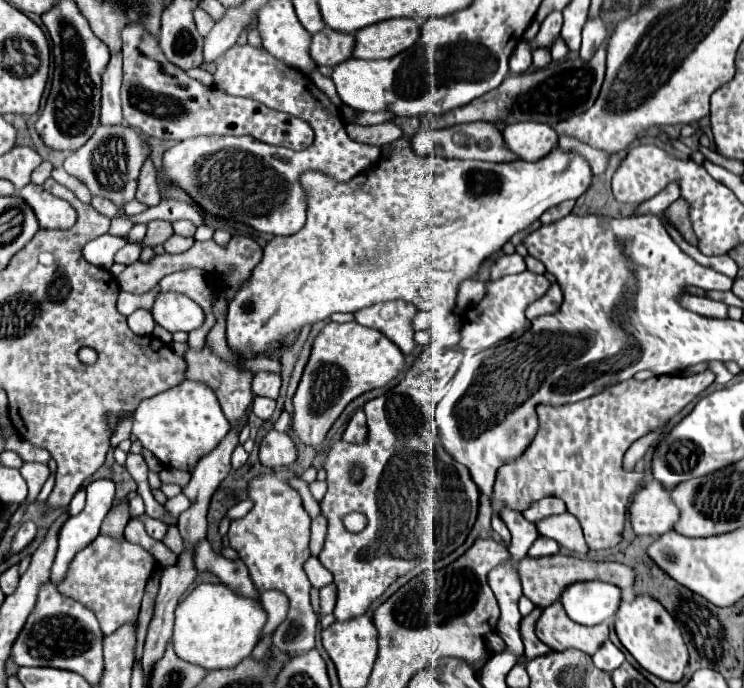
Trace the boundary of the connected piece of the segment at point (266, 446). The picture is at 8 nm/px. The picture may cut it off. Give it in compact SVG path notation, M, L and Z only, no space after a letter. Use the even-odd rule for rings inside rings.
M270 430L260 444L260 462L268 468L290 466L296 460L296 446L286 432Z

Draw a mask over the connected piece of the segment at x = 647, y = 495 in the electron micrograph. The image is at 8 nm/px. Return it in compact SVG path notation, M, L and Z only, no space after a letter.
M650 480L648 486L640 488L634 494L634 502L630 504L630 522L636 534L640 536L666 534L674 530L678 518L680 510L660 482Z

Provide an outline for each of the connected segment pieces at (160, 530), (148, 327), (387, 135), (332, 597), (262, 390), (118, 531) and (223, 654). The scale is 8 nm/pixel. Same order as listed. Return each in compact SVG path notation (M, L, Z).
M148 514L134 516L134 520L140 520L140 522L144 522L144 526L146 526L146 532L148 532L152 538L156 538L156 540L162 540L162 538L164 538L164 534L166 534L166 528L168 528L168 526L166 526L162 520L150 518Z
M138 308L136 312L132 312L128 316L128 326L138 336L150 336L152 330L154 330L154 324L156 322L154 322L150 310L144 310L144 308Z
M354 122L344 124L346 132L352 140L362 142L362 144L370 144L370 146L386 146L392 144L394 140L398 140L402 136L400 128L392 122L384 122L384 124L376 124L376 126L356 126Z
M328 584L320 588L320 616L332 614L336 604L336 584Z
M258 372L252 380L252 392L256 396L266 396L266 398L278 398L280 390L280 374L274 372Z
M124 498L122 504L114 510L110 510L102 522L102 528L100 528L100 534L106 534L114 540L120 540L122 538L122 532L124 532L124 526L128 524L130 516L128 516L128 500Z
M200 584L196 586L176 608L172 644L176 654L192 664L200 664L208 670L232 668L248 658L258 644L266 626L268 612L260 600L244 598L224 584Z

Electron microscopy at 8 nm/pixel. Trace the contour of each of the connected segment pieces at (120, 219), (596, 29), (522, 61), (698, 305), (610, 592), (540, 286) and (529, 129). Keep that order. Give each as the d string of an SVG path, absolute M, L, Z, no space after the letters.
M114 216L112 218L112 224L110 224L110 234L114 234L114 236L126 236L130 230L132 230L132 222L128 220L130 216Z
M600 16L588 18L586 24L584 24L584 30L582 30L580 58L584 58L584 60L592 58L592 54L596 52L596 48L602 44L604 36L606 36L606 28L604 28L604 24L602 24L602 18L600 18Z
M520 40L520 44L510 56L510 72L520 74L526 72L530 66L532 66L532 50L528 46L528 40Z
M686 293L680 296L680 302L688 308L698 312L700 316L708 318L726 318L728 316L728 306L724 302L716 302L708 297L700 297Z
M576 582L560 598L566 614L584 626L612 622L620 606L620 588L606 582Z
M524 270L520 274L512 274L512 276L502 276L500 280L488 282L486 296L464 318L462 338L458 342L458 348L464 352L478 352L478 350L492 348L510 336L522 334L530 324L524 316L526 306L532 304L536 298L540 298L548 290L548 286L550 286L550 282L544 276L534 274L530 270Z
M540 122L508 124L502 136L506 146L526 162L536 162L558 146L556 130Z

